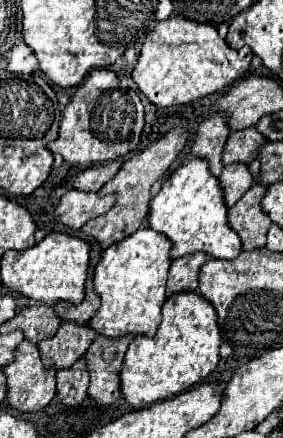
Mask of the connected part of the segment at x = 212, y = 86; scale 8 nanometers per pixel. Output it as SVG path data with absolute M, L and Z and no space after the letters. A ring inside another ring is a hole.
M171 16L157 22L155 30L147 34L131 76L151 104L167 108L173 104L195 102L233 84L249 70L251 58L253 54L249 50L231 50L227 42L219 38L215 26Z

